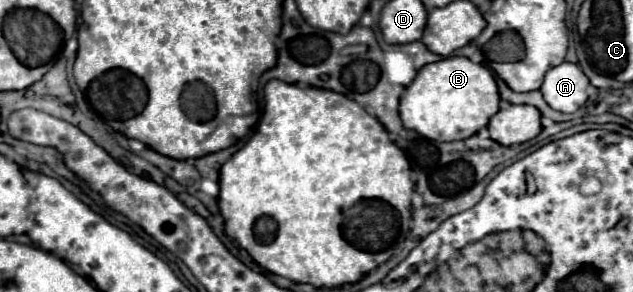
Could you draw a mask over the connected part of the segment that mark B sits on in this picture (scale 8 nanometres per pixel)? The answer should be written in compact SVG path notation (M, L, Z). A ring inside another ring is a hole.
M448 57L436 63L428 63L418 71L418 77L404 89L400 97L400 117L406 129L418 131L422 137L430 141L450 142L466 139L478 133L482 127L488 125L490 117L498 111L500 95L492 73L478 63L472 63L468 57Z

